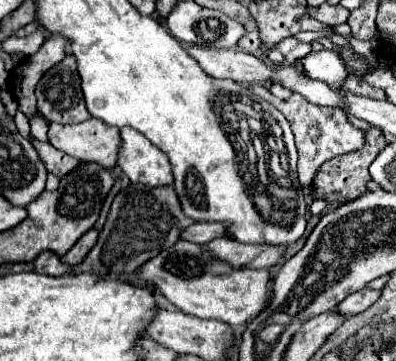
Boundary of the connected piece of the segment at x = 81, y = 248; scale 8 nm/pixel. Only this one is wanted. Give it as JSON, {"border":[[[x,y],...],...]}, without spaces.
{"border":[[[90,229],[86,235],[82,235],[82,239],[78,239],[78,243],[64,255],[64,261],[70,265],[78,265],[84,261],[84,257],[90,253],[90,249],[94,247],[94,243],[98,241],[98,231]]]}

